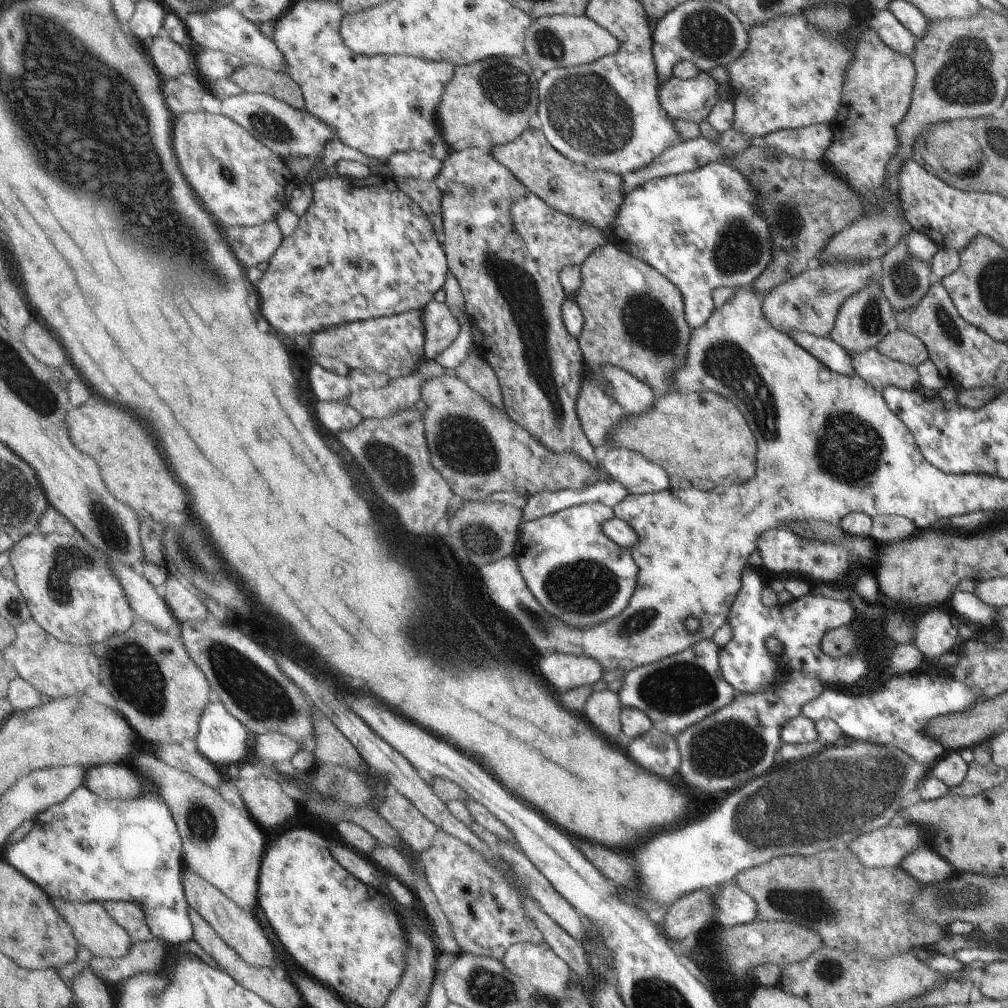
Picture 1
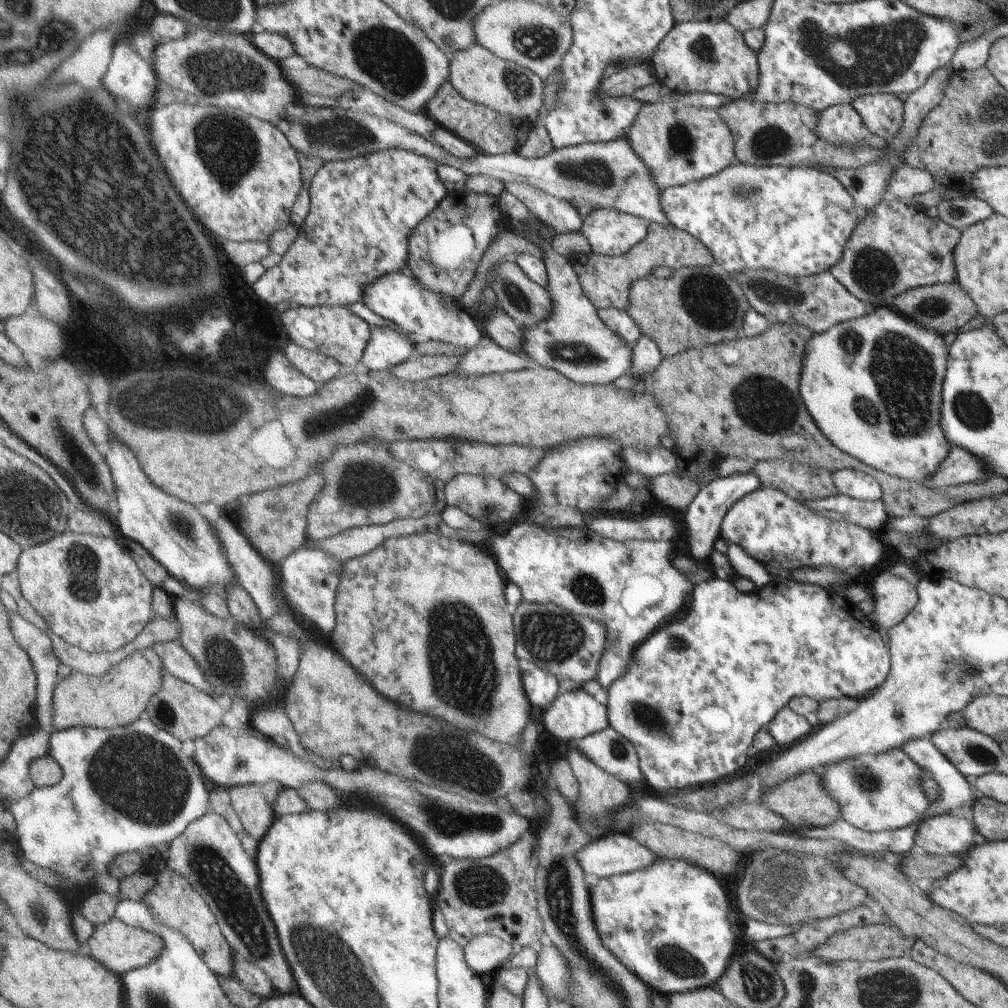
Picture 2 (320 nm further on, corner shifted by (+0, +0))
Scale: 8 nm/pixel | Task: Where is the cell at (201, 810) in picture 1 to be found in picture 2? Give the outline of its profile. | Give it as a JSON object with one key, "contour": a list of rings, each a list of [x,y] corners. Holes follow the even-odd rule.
{"contour":[[[209,811],[199,820],[189,824],[170,848],[167,852],[169,866],[184,874],[190,884],[208,901],[235,955],[263,969],[274,982],[275,990],[281,994],[287,995],[293,988],[298,988],[296,976],[259,890],[256,859],[251,860],[245,854],[243,844],[227,818]]]}

